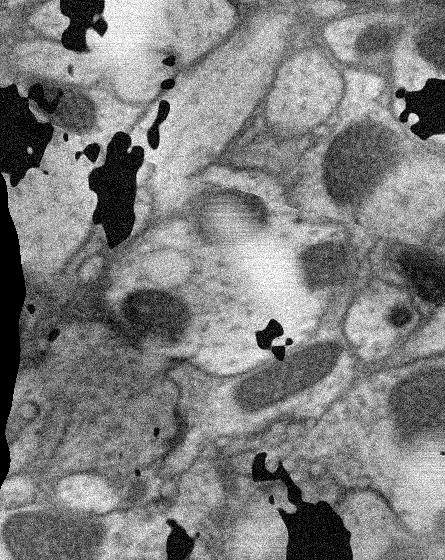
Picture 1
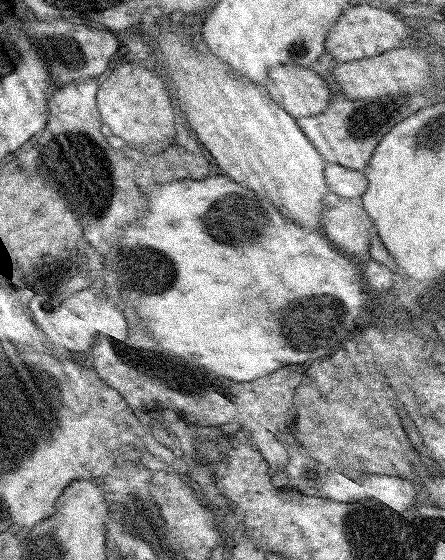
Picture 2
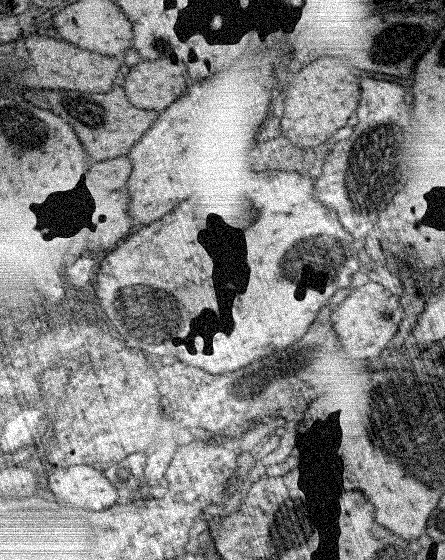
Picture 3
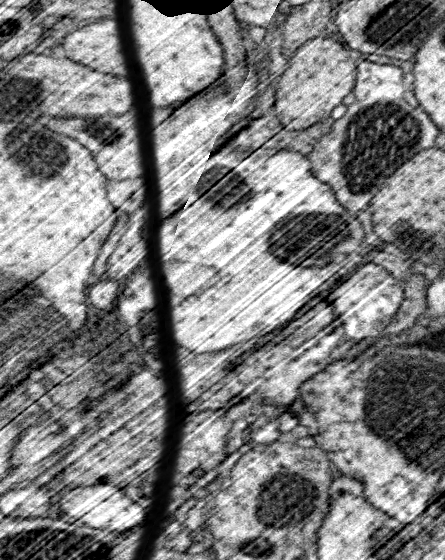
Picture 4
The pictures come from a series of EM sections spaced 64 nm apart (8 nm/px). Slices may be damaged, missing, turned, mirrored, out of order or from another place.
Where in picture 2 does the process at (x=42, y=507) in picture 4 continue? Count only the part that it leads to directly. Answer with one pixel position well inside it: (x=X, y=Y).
(x=444, y=492)

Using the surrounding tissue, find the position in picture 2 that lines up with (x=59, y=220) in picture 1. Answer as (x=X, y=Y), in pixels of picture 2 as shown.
(x=413, y=225)

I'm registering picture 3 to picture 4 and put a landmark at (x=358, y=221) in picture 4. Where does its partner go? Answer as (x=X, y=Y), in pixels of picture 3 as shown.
(x=366, y=242)

